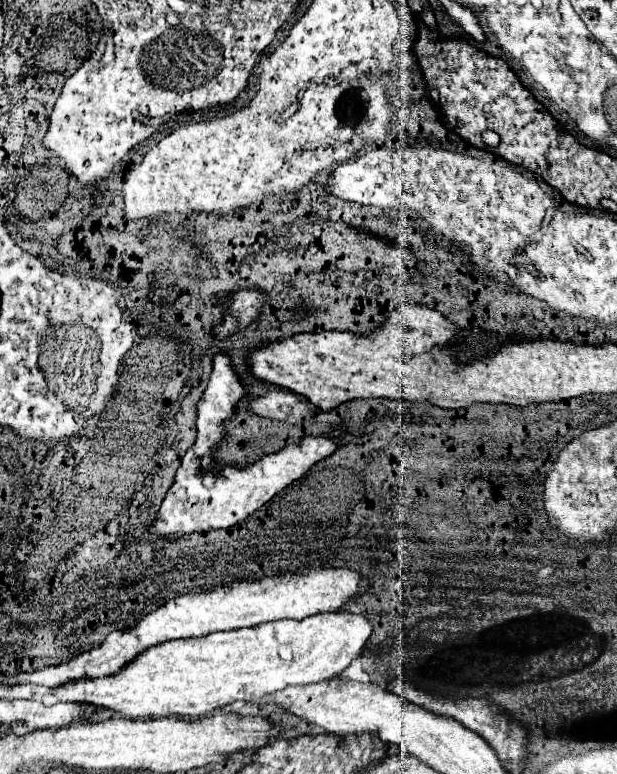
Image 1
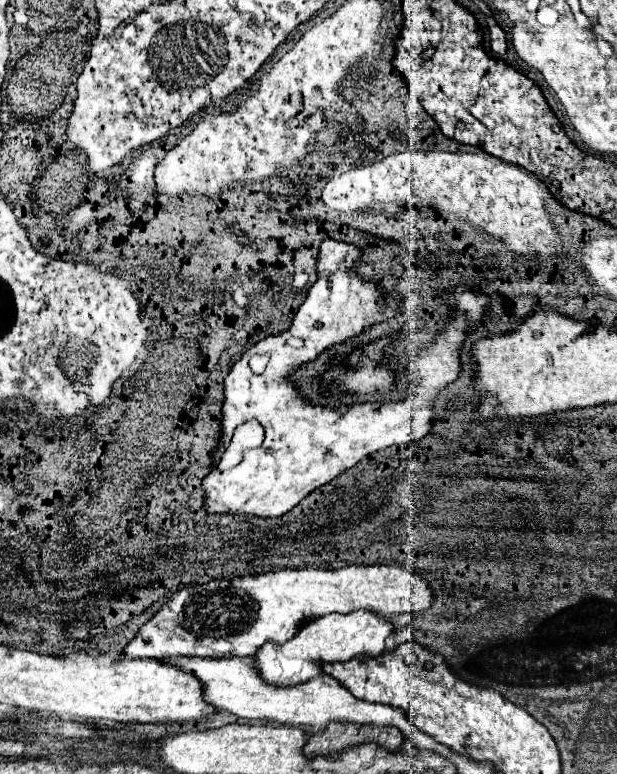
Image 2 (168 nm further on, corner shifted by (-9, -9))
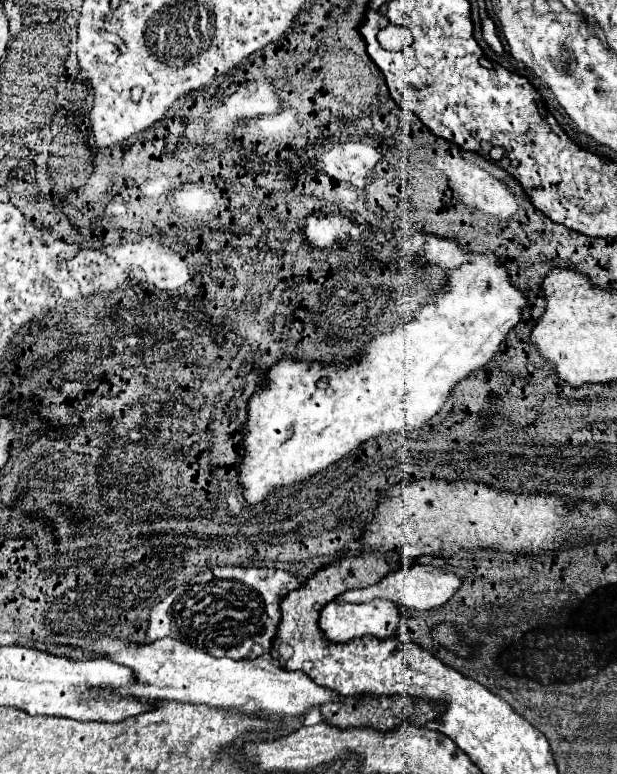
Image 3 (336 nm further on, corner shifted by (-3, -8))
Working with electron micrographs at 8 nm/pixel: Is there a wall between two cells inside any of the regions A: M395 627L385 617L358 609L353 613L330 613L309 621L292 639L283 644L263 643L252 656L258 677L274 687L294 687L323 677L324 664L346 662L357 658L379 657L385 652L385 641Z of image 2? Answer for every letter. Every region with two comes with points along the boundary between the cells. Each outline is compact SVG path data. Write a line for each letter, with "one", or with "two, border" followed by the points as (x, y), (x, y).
A: one

